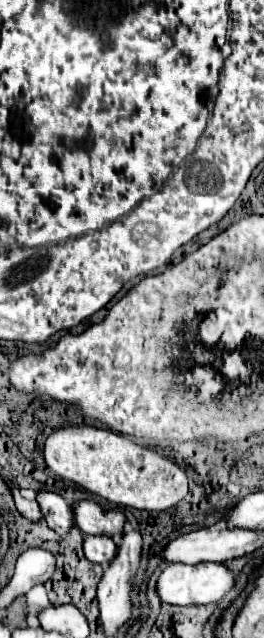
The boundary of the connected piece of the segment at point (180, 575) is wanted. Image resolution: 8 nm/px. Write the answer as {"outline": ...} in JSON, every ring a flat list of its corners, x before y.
{"outline":[[170,563,156,583,156,595,162,603,172,605,204,605,204,603,218,603,226,591,230,591,234,585,232,573,220,565,220,563,198,563,198,565,186,565,186,563]]}

